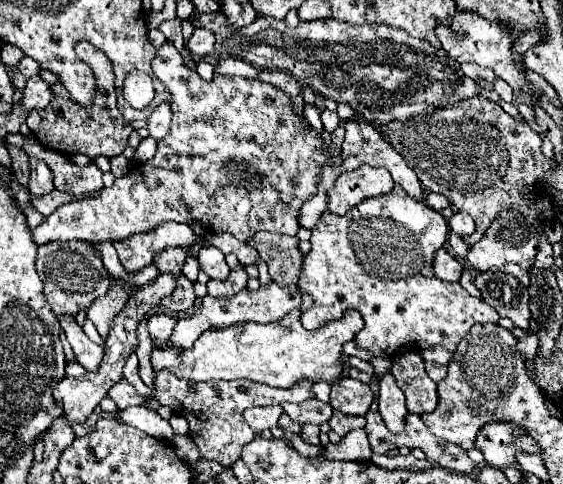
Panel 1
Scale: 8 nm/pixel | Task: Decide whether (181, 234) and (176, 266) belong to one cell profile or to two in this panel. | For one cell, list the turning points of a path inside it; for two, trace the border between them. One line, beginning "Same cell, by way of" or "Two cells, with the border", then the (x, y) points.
Two cells, with the border (153, 262), (155, 255), (163, 251), (163, 249), (167, 249), (168, 246), (183, 246), (186, 249), (186, 252), (189, 253)

